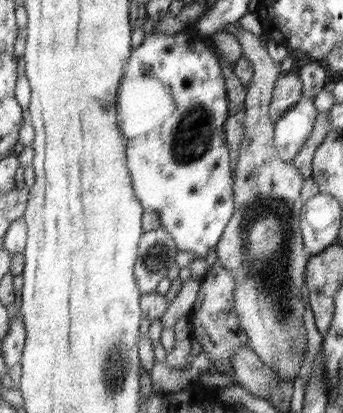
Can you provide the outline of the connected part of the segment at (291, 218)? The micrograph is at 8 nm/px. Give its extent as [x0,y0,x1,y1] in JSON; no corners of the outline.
[216,22,311,381]

